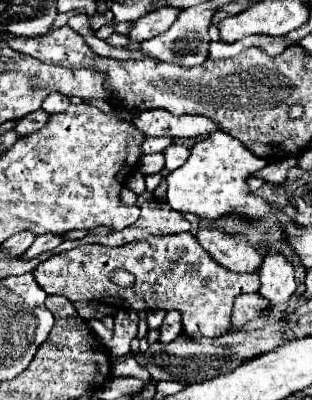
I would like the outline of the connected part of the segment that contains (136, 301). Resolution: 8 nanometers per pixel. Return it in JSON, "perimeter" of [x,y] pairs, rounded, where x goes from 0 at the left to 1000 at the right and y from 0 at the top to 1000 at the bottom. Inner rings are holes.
{"perimeter":[[[615,583],[481,593],[397,618],[256,613],[167,638],[109,678],[115,708],[154,738],[199,738],[237,753],[321,753],[385,773],[526,773],[571,778],[583,793],[583,838],[603,848],[705,843],[731,828],[744,753],[776,733],[827,733],[827,683],[744,683],[699,663],[628,603]],[[359,673],[410,673],[436,688],[423,723],[391,723],[346,698]]]}

